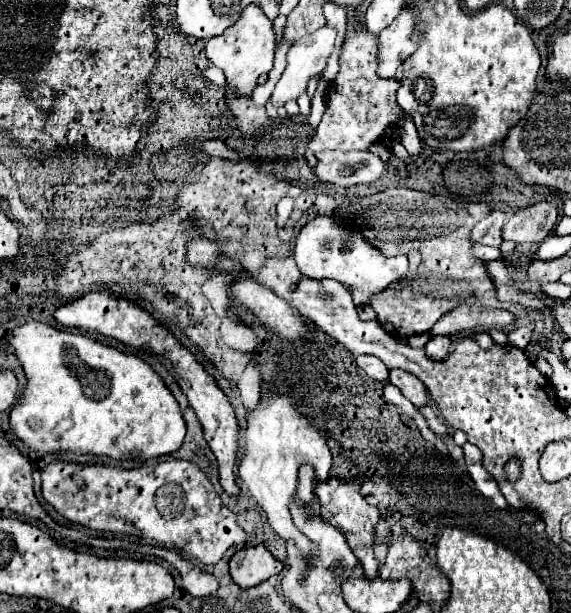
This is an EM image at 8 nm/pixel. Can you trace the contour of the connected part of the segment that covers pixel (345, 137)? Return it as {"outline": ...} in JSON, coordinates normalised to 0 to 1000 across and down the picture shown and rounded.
{"outline":[[[620,38],[609,41],[609,64],[599,73],[595,90],[595,116],[588,129],[574,139],[574,168],[564,188],[564,197],[539,233],[536,263],[543,272],[553,269],[553,250],[574,243],[595,246],[641,246],[651,233],[658,233],[669,217],[697,201],[697,191],[708,184],[694,168],[694,148],[701,135],[694,129],[665,129],[658,122],[658,83],[662,67],[658,57],[648,54],[637,41]]]}

